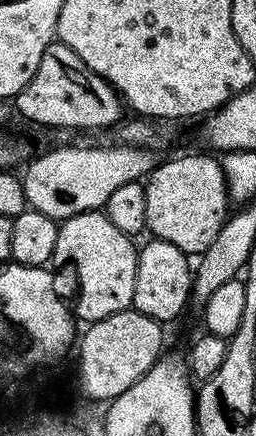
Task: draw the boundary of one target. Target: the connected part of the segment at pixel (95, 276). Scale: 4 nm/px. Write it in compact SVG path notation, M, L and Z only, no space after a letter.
M101 211L80 213L60 222L53 261L73 261L77 268L75 285L79 296L75 301L75 313L82 322L102 321L132 306L139 252L133 241L130 234L119 231L119 227Z

